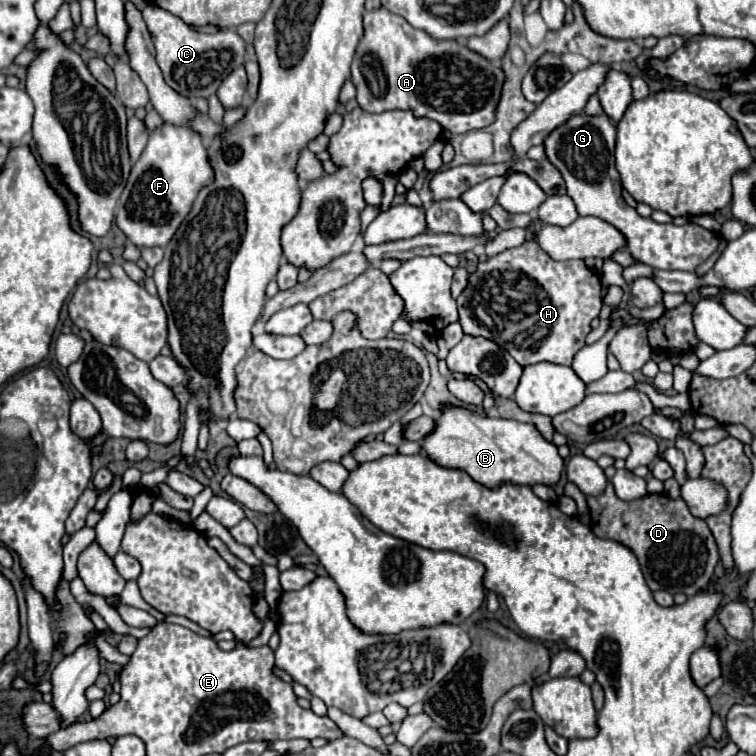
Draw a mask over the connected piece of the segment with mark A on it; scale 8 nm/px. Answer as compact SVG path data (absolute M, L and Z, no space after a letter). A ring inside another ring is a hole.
M384 7L364 13L364 35L352 61L350 79L364 111L412 109L418 117L438 121L452 135L490 125L502 89L502 69L488 59L470 53L458 41L434 39Z

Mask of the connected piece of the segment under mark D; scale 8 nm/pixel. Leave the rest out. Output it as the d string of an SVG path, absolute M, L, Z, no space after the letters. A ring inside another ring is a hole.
M608 485L602 495L588 497L588 507L590 507L590 517L592 517L592 531L602 539L612 539L612 541L618 541L618 543L626 545L628 549L632 549L642 565L646 583L652 591L664 589L672 595L684 593L684 595L692 597L692 595L700 593L712 579L714 569L718 565L718 549L714 543L714 537L712 537L706 521L698 521L696 517L692 517L682 499L670 499L666 495L646 495L638 501L626 503L626 501L620 501L614 495L612 485Z

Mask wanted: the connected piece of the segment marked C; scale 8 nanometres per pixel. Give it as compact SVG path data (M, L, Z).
M146 5L142 9L142 17L152 35L156 47L156 63L162 69L164 81L182 97L192 99L194 95L208 99L218 91L222 79L226 79L236 67L244 63L246 43L234 29L218 31L214 35L202 33L188 27L180 17L172 15L170 11L158 5Z

